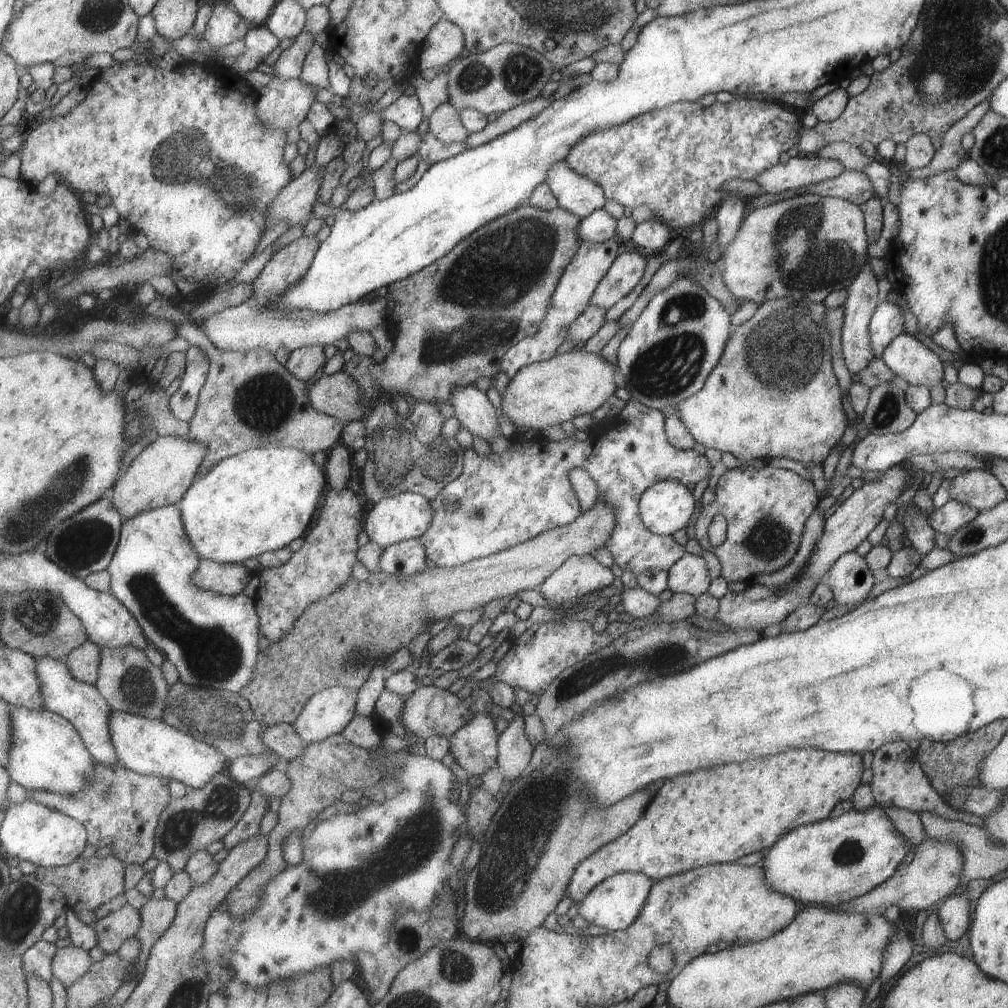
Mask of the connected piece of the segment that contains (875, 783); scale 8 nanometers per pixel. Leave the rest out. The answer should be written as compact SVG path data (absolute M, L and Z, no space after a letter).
M907 742L886 743L875 750L871 769L873 770L873 779L870 785L878 806L898 807L917 813L928 811L945 819L960 819L967 823L983 826L983 818L959 813L946 804L941 794L930 784L918 762L917 754Z

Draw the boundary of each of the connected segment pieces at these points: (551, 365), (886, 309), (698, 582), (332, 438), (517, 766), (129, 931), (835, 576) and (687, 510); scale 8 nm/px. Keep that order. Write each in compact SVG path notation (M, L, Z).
M584 351L556 355L522 369L503 398L503 414L508 416L518 432L534 429L538 432L574 420L576 416L592 413L610 396L616 394L614 372L617 365L610 364L599 353Z
M889 300L881 301L869 322L869 335L875 356L881 358L883 350L902 333L903 310Z
M684 553L667 572L668 586L674 593L686 593L697 597L708 593L711 583L706 561L692 553Z
M163 294L145 306L144 313L153 317L165 317L174 322L178 328L178 336L189 341L189 344L200 346L210 356L210 370L208 382L201 392L201 401L198 412L192 419L190 440L198 441L209 447L209 453L200 469L199 476L203 477L213 468L216 468L227 458L245 453L246 451L264 447L300 447L301 449L329 453L334 446L342 442L343 434L347 429L346 421L327 415L319 411L309 401L307 390L310 384L301 381L292 371L278 360L277 355L270 350L260 349L252 352L230 351L224 352L214 346L210 338L203 332L198 324L194 323L191 316L179 307L174 306Z
M516 714L500 739L499 764L508 781L518 778L530 764L534 750L533 740L528 736L524 715Z
M129 903L98 920L96 928L99 930L100 948L106 953L119 952L120 946L139 934L142 923L141 909L134 908Z
M850 551L838 557L827 572L825 581L837 604L852 608L864 602L876 578L877 574L870 570L866 559L857 551Z
M656 481L640 498L642 522L651 533L672 536L687 527L696 508L692 491L681 482Z

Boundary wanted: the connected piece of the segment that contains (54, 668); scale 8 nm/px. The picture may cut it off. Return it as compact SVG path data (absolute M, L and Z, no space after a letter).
M54 657L39 658L39 673L43 680L43 695L46 708L65 716L74 726L78 727L82 738L85 738L90 750L98 761L106 766L122 764L121 754L115 747L111 721L114 708L110 701L102 694L98 685L79 681L70 670L68 663Z

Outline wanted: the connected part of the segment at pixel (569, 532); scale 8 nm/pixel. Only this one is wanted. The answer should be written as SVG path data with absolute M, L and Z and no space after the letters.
M598 492L592 508L588 508L576 521L546 531L501 553L476 559L456 568L437 566L413 575L393 575L384 571L372 575L366 581L354 577L332 596L310 605L288 637L284 637L279 643L271 643L268 653L262 652L254 680L241 693L250 699L257 719L264 725L295 724L312 698L320 691L337 686L360 690L369 680L379 660L383 659L386 665L392 653L404 647L408 648L412 640L423 632L436 632L453 614L462 610L476 610L480 606L485 608L496 598L514 597L522 591L540 589L570 557L594 557L596 550L604 548L611 540L616 520L615 508Z

